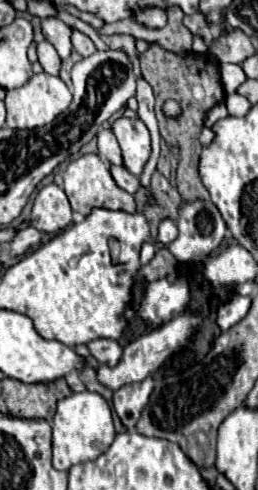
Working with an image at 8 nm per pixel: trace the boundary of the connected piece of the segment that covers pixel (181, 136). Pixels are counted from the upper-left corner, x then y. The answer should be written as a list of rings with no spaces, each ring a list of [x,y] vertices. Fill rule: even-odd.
[[[149,45],[149,49],[141,55],[141,73],[143,79],[153,87],[155,95],[155,115],[159,121],[161,137],[167,141],[167,145],[179,147],[179,165],[177,165],[177,189],[181,193],[181,199],[193,201],[193,199],[209,199],[209,191],[203,187],[199,179],[199,155],[201,155],[201,143],[199,133],[203,129],[205,113],[223,99],[223,87],[219,83],[219,71],[217,65],[213,65],[205,55],[175,55],[159,45]],[[165,99],[175,99],[183,113],[177,119],[167,119],[161,111]]]

